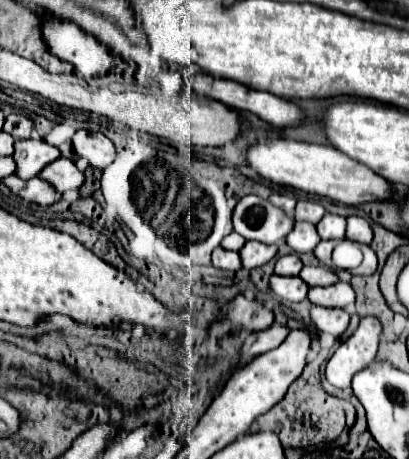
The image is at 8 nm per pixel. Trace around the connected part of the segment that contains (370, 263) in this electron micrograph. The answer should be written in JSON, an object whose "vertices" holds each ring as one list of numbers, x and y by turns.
{"vertices":[[361,244,361,250,363,250,363,262,361,262,361,266,357,266,353,270,353,274,369,276,369,274,373,274,377,270,377,256,373,254,371,246,367,246,367,244]]}

